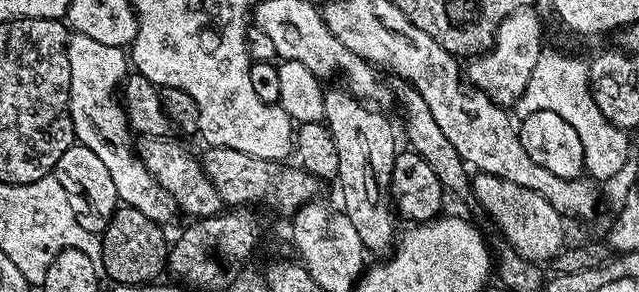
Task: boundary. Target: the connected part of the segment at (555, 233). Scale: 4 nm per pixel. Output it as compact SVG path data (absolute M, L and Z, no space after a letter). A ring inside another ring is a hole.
M478 172L472 180L472 196L475 201L478 199L479 206L490 215L491 222L502 235L501 239L526 260L553 261L567 243L562 213L557 212L548 198L540 198L536 190L528 190L528 186L516 186L516 182L508 182L487 172Z

